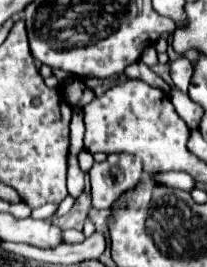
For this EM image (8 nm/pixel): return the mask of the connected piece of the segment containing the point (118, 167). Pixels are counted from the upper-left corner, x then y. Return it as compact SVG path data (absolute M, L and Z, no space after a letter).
M115 154L115 156L107 156L107 160L101 164L95 162L89 176L91 176L91 194L93 194L93 206L89 218L96 231L105 235L107 250L110 249L107 226L107 218L111 214L110 206L127 188L133 188L141 180L143 164L137 156Z

